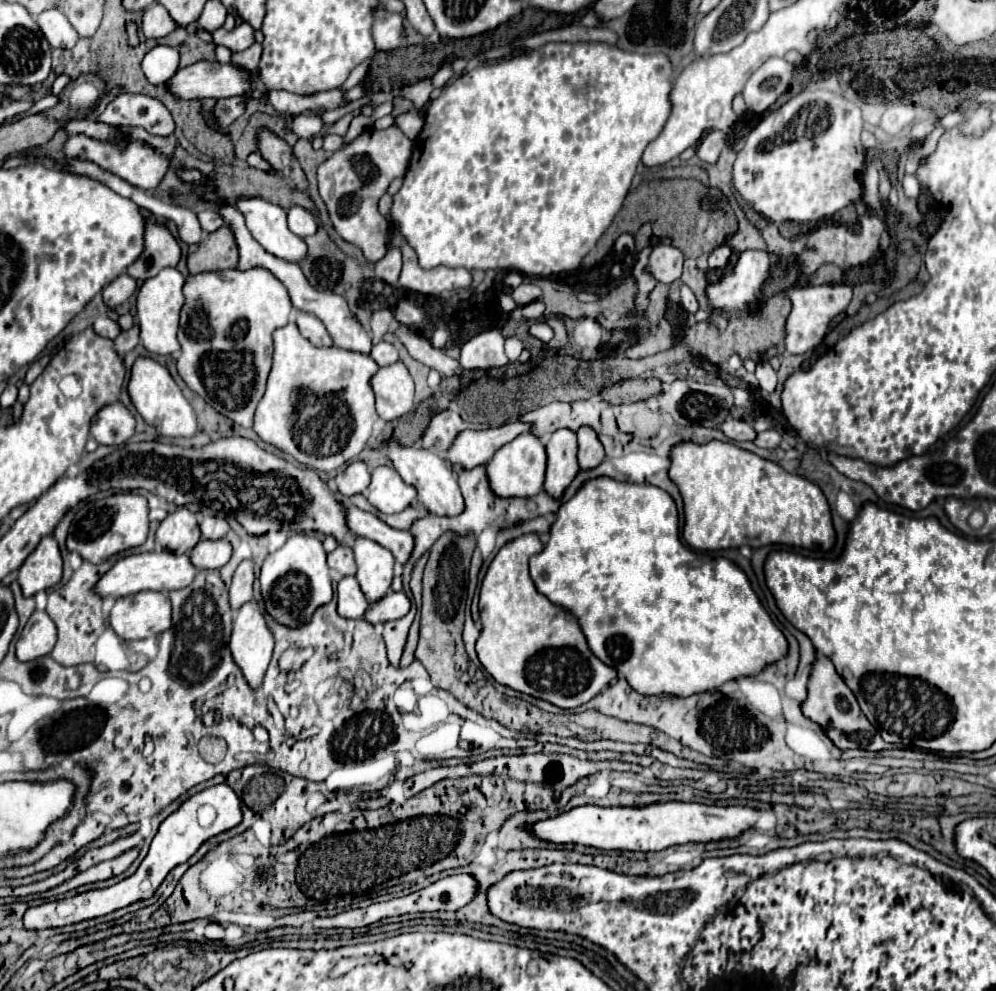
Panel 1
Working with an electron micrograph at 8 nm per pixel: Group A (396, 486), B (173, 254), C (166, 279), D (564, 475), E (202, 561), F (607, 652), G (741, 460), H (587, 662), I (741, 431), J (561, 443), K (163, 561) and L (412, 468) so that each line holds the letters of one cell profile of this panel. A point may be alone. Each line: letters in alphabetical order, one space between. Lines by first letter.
A
B
C
D J
E
F
G
H
I
K
L

